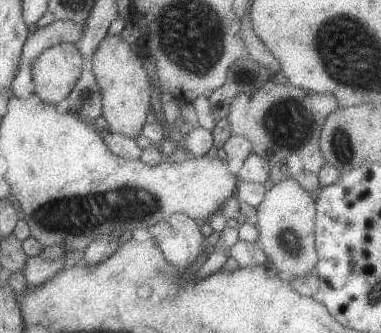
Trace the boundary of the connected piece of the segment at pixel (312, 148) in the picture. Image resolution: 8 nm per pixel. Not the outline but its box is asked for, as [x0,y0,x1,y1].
[226,72,339,193]

